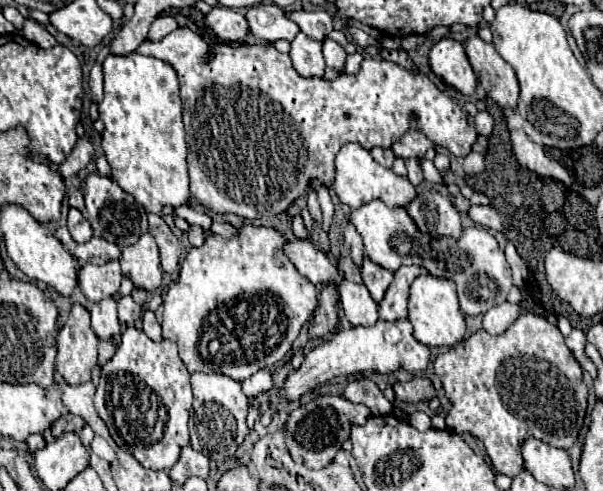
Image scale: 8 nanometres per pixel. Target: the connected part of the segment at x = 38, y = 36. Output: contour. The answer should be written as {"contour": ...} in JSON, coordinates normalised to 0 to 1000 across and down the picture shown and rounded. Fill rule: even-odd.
{"contour":[[[43,41],[43,45],[40,45],[36,69],[40,69],[43,81],[63,90],[66,98],[86,98],[86,94],[93,90],[93,81],[90,81],[66,49],[60,49],[60,45],[53,45],[53,41]]]}

